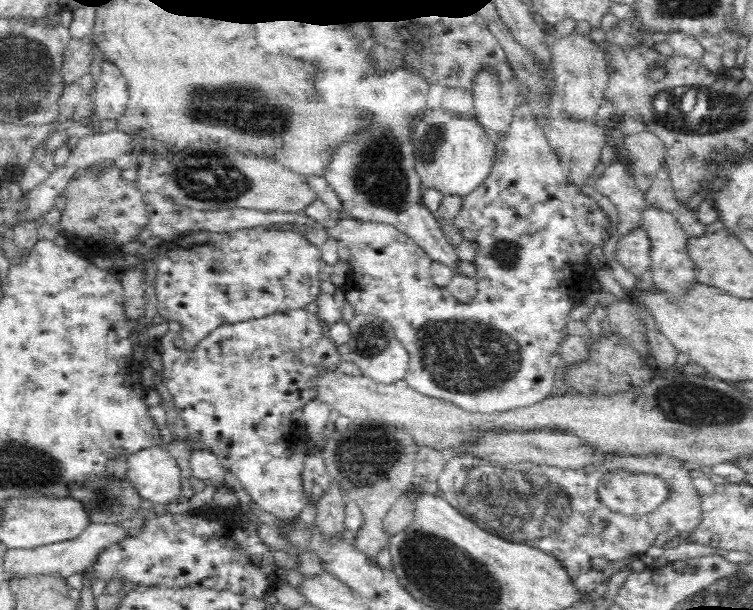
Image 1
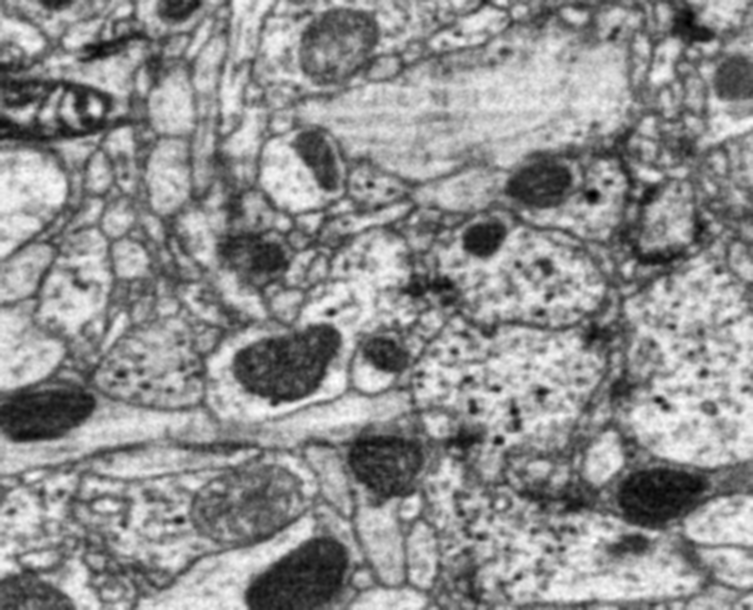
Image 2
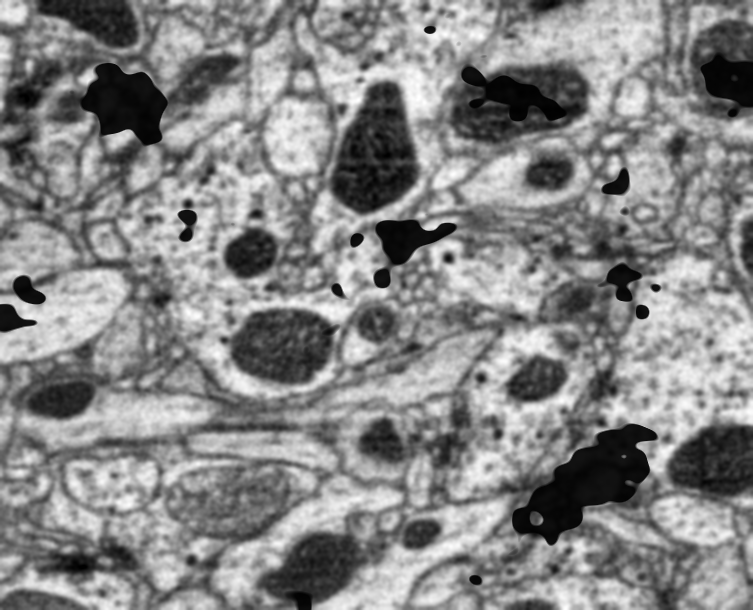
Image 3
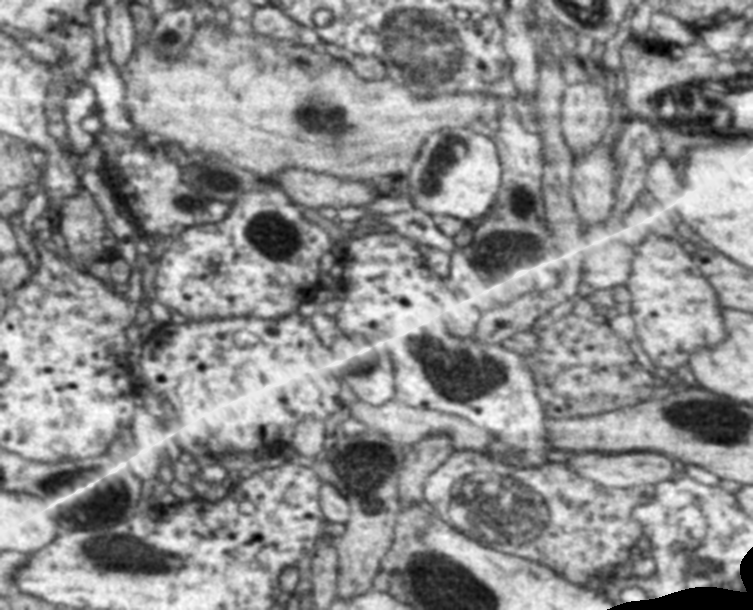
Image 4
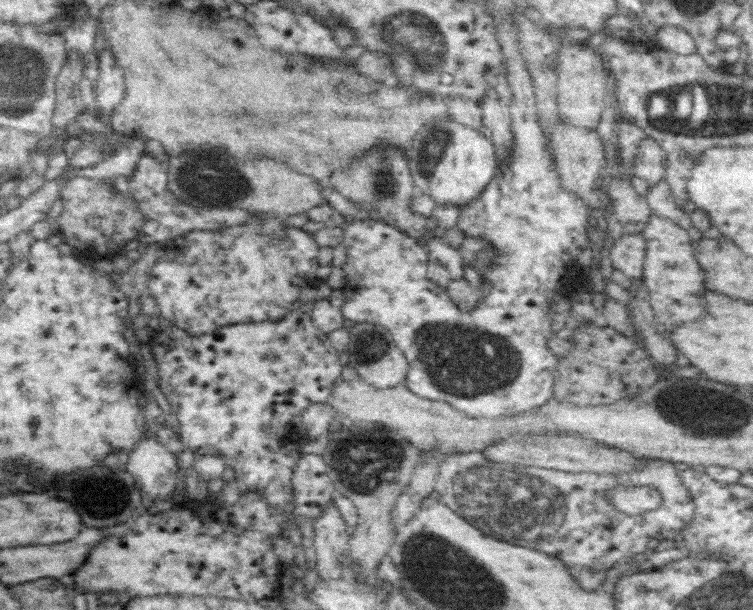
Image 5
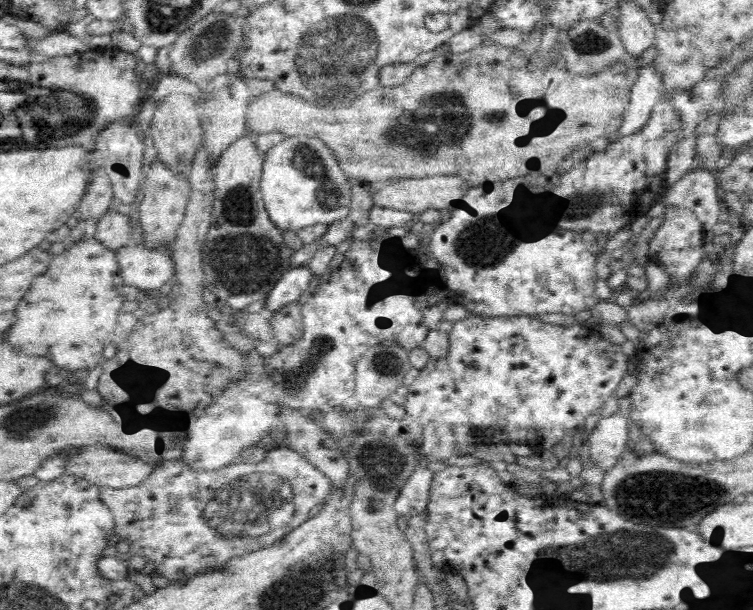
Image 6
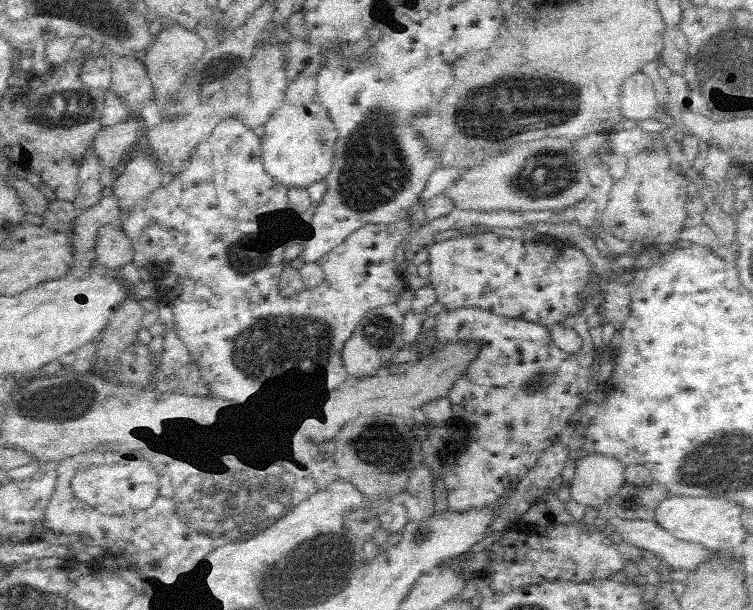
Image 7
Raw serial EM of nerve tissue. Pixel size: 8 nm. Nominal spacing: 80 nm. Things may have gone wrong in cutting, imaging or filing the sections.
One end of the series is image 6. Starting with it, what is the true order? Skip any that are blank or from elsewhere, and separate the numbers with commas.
6, 4, 2, 5, 1, 7, 3

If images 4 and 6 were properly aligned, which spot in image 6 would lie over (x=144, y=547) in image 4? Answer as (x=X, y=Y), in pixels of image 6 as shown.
(x=602, y=544)

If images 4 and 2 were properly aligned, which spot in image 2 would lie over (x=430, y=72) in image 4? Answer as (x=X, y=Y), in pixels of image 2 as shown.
(x=328, y=75)

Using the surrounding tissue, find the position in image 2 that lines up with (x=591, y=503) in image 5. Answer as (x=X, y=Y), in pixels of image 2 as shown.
(x=161, y=503)

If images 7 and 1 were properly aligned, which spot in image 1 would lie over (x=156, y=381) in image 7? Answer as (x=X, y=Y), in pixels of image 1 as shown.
(x=596, y=381)

